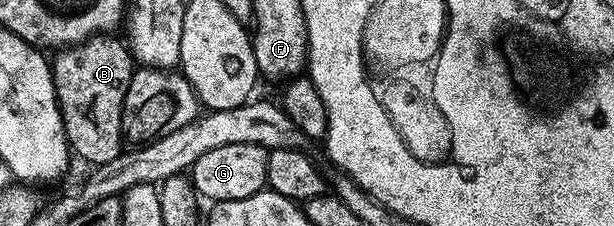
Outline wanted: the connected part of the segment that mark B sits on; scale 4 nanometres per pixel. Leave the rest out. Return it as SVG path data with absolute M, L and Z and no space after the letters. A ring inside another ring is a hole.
M113 34L93 35L73 47L59 50L52 59L54 88L62 124L66 130L66 142L75 156L87 159L90 165L112 161L124 150L122 134L122 110L124 93L128 93L128 81L136 70L129 46Z

